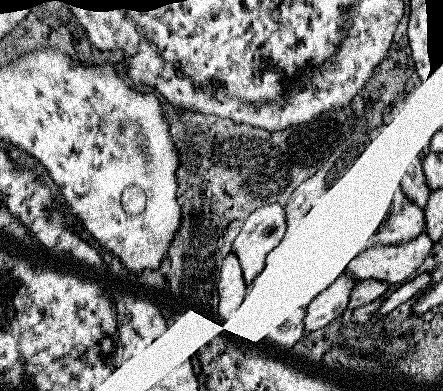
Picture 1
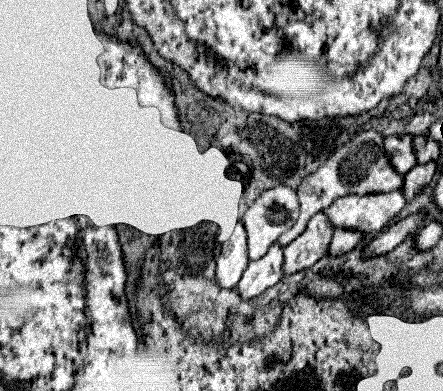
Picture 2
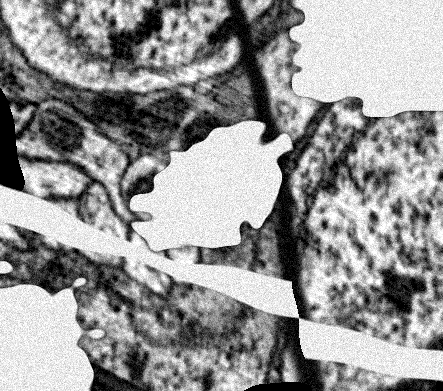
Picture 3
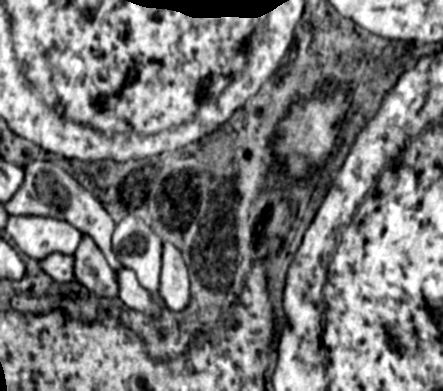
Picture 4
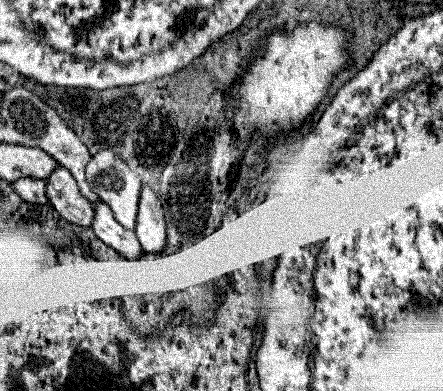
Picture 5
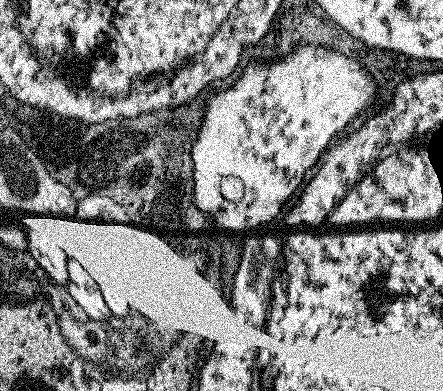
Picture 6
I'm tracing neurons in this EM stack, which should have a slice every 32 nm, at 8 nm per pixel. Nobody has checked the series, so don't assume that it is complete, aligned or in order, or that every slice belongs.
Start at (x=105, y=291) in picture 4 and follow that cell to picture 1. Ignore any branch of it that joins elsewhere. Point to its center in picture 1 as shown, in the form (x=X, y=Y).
(x=332, y=302)

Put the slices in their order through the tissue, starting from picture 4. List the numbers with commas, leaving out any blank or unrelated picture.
4, 5, 3, 2, 6, 1

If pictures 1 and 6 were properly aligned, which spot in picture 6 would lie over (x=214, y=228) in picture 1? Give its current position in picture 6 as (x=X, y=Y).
(x=155, y=205)

